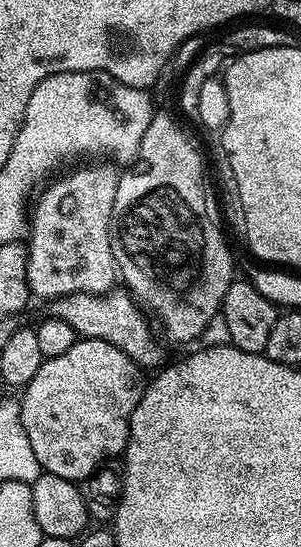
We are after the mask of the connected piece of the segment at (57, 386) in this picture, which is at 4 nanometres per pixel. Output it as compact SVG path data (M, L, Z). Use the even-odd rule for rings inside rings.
M81 338L74 346L67 348L67 352L63 352L63 356L47 358L45 363L39 368L39 372L35 372L35 377L24 386L19 394L23 432L27 432L27 440L31 440L31 452L35 452L35 460L39 460L42 471L46 474L63 476L63 480L71 480L80 484L85 479L91 477L105 459L124 455L125 446L129 442L129 421L135 412L135 404L139 404L139 400L141 399L141 391L143 389L141 374L143 374L142 367L132 362L123 352L119 352L119 348L115 348L115 344L107 344L107 340Z

